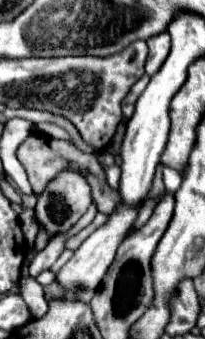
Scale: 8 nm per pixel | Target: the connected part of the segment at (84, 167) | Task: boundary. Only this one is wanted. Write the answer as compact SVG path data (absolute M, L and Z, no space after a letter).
M34 132L24 144L20 145L16 156L18 156L20 164L26 168L26 174L28 174L28 180L30 180L34 192L44 192L48 182L52 178L56 178L62 170L76 170L80 174L88 174L88 184L92 188L92 198L96 200L96 204L102 210L102 214L108 216L108 214L112 214L120 206L122 198L120 198L120 194L116 190L112 190L106 184L104 170L102 170L98 158L96 158L96 154L84 154L76 146L66 142L66 140L54 140L54 138L46 136L46 134L42 134L42 132Z

